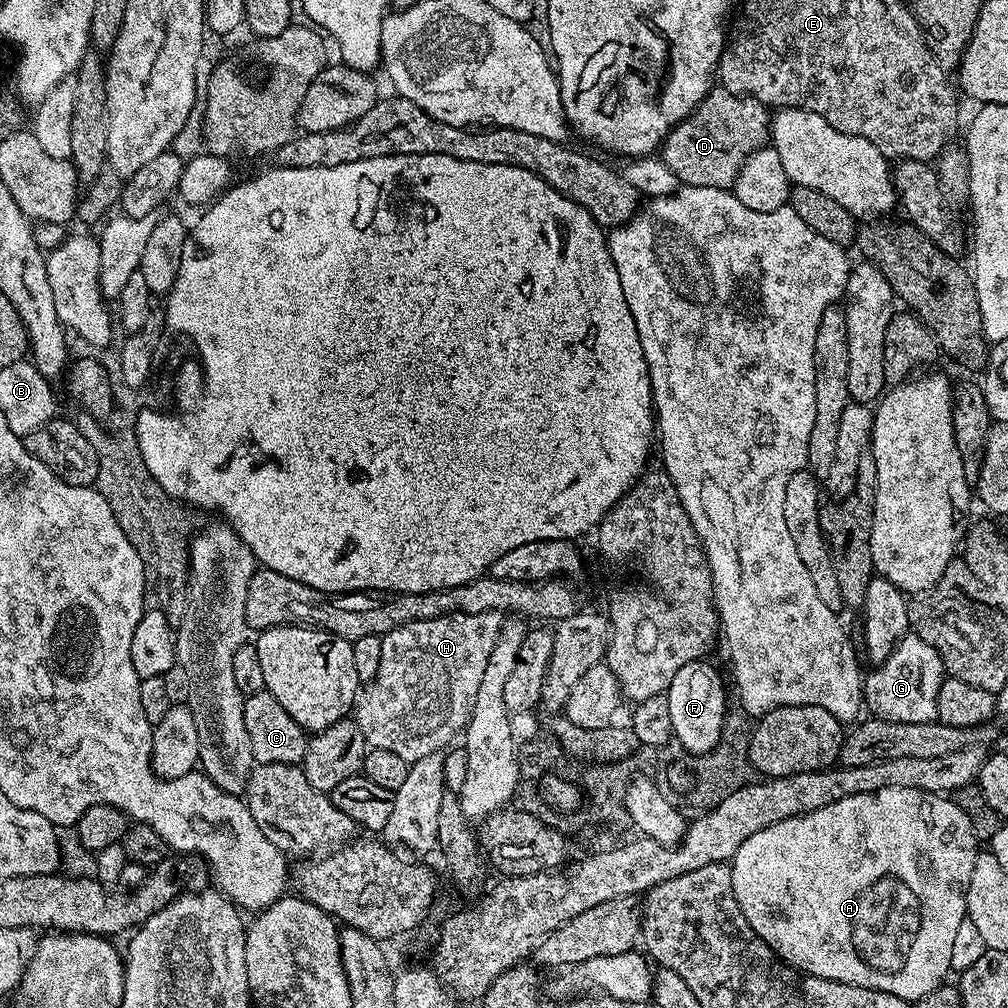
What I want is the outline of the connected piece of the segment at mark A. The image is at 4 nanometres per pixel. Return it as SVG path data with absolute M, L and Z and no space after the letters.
M887 788L847 796L842 798L842 802L830 802L830 806L822 806L822 810L814 810L798 818L786 818L746 838L746 842L738 846L736 855L730 861L732 893L742 914L746 914L746 922L750 922L753 930L776 951L776 955L785 964L791 964L797 972L836 980L840 984L882 990L886 994L894 994L903 1000L915 1002L943 985L946 980L944 975L949 975L952 967L950 950L954 947L954 937L958 934L958 926L962 926L968 915L968 887L977 851L978 841L970 826L970 818L962 814L955 799L913 788Z

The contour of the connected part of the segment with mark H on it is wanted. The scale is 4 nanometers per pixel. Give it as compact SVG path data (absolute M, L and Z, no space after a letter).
M451 612L448 616L406 622L384 633L380 642L382 662L378 662L378 674L363 689L354 705L354 719L358 730L362 730L365 745L378 750L391 750L398 754L398 758L409 762L449 745L451 736L456 732L456 716L464 718L472 711L478 694L478 682L482 682L490 650L494 650L501 627L502 616L498 612Z

